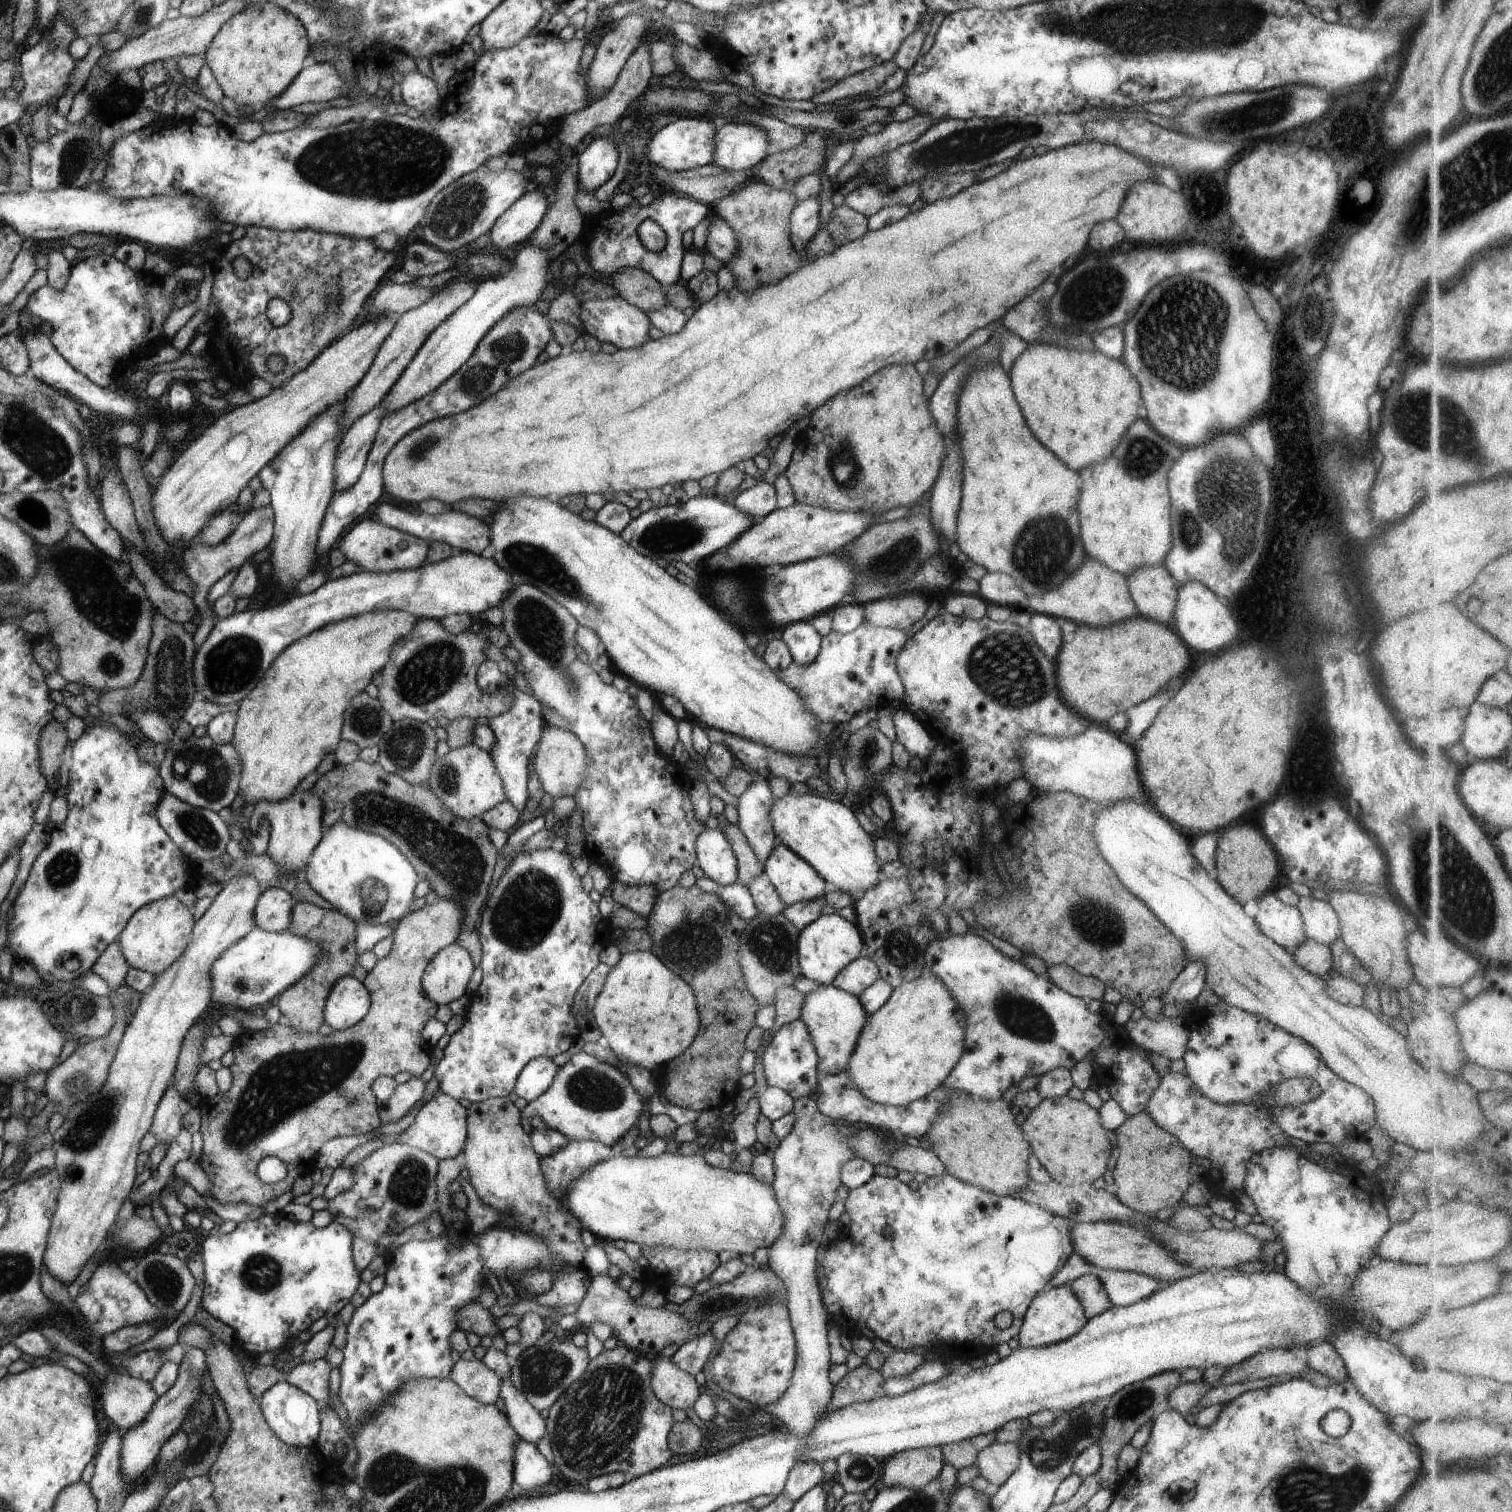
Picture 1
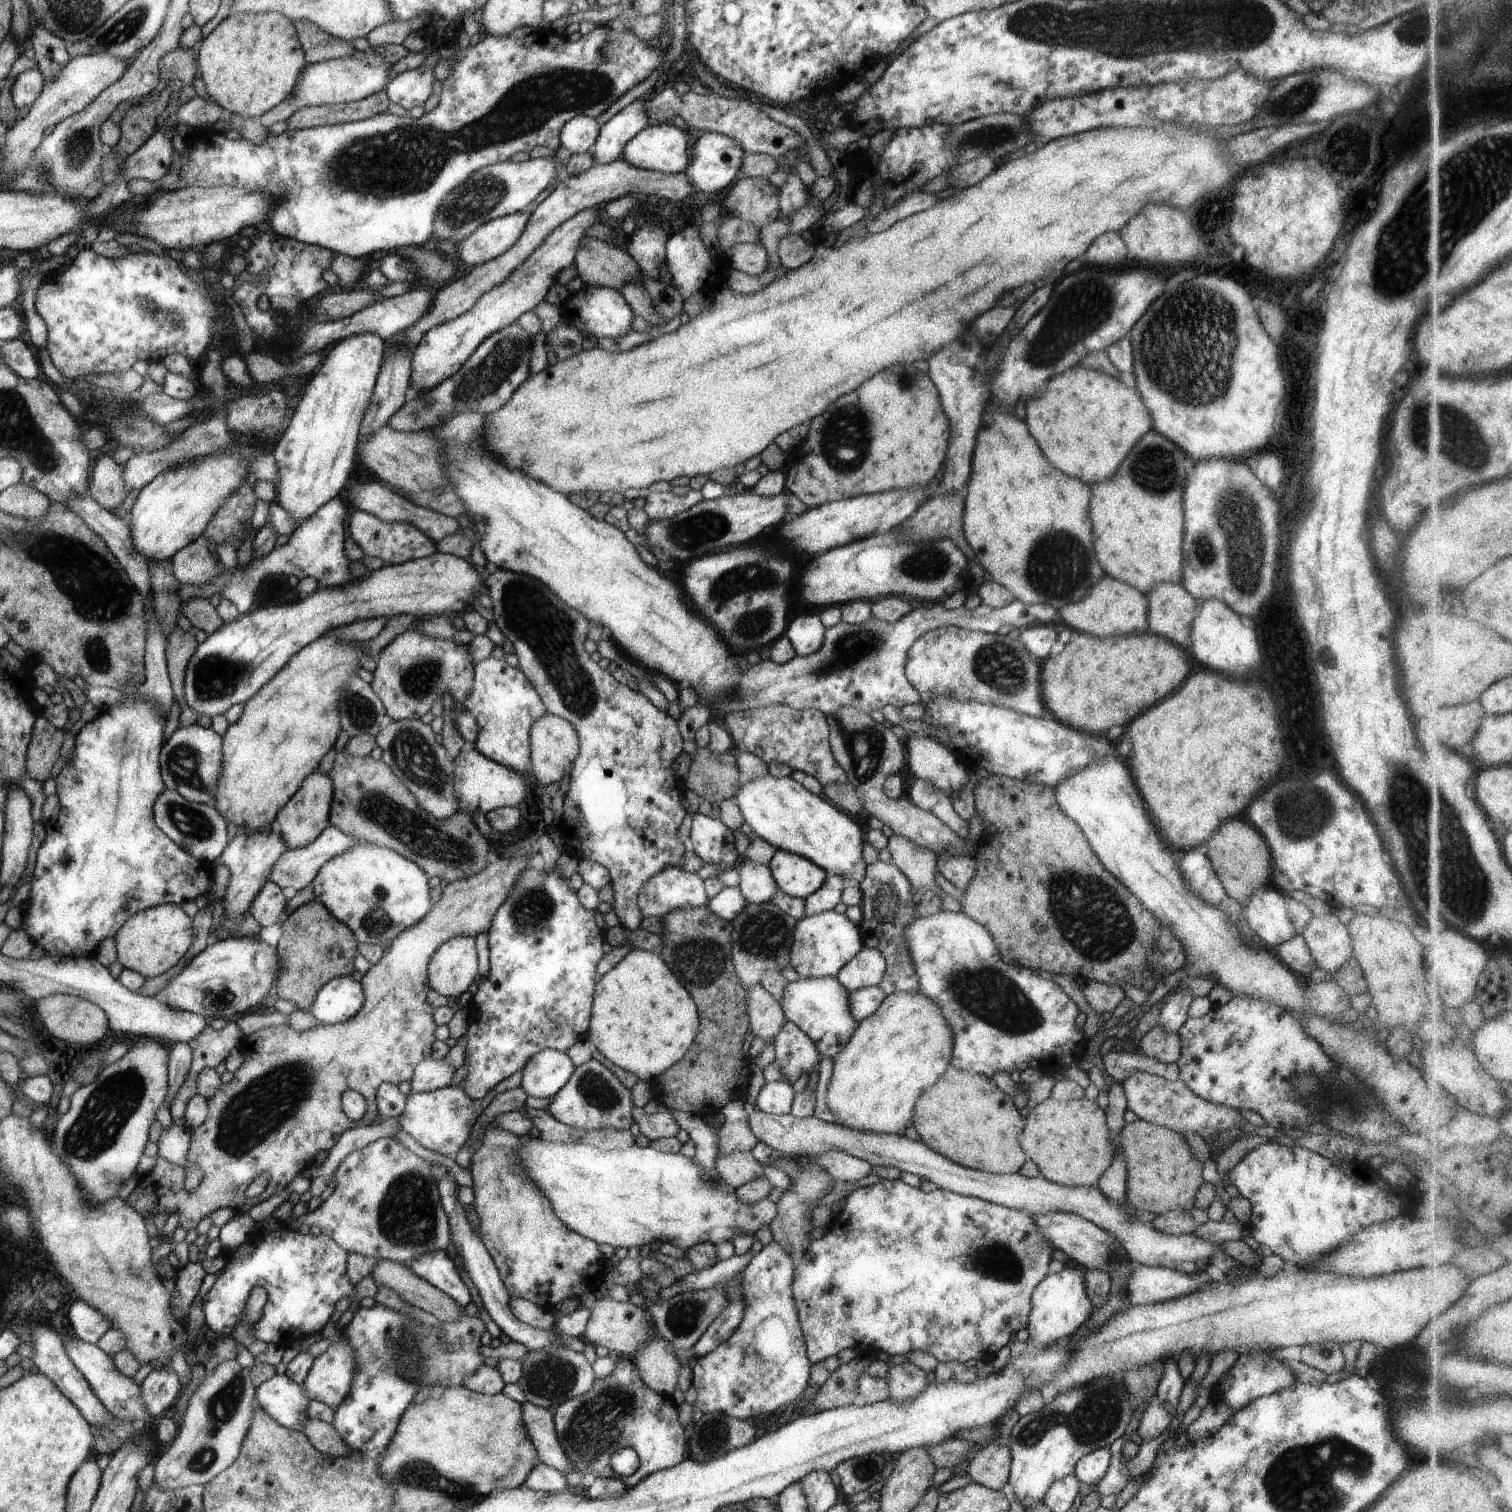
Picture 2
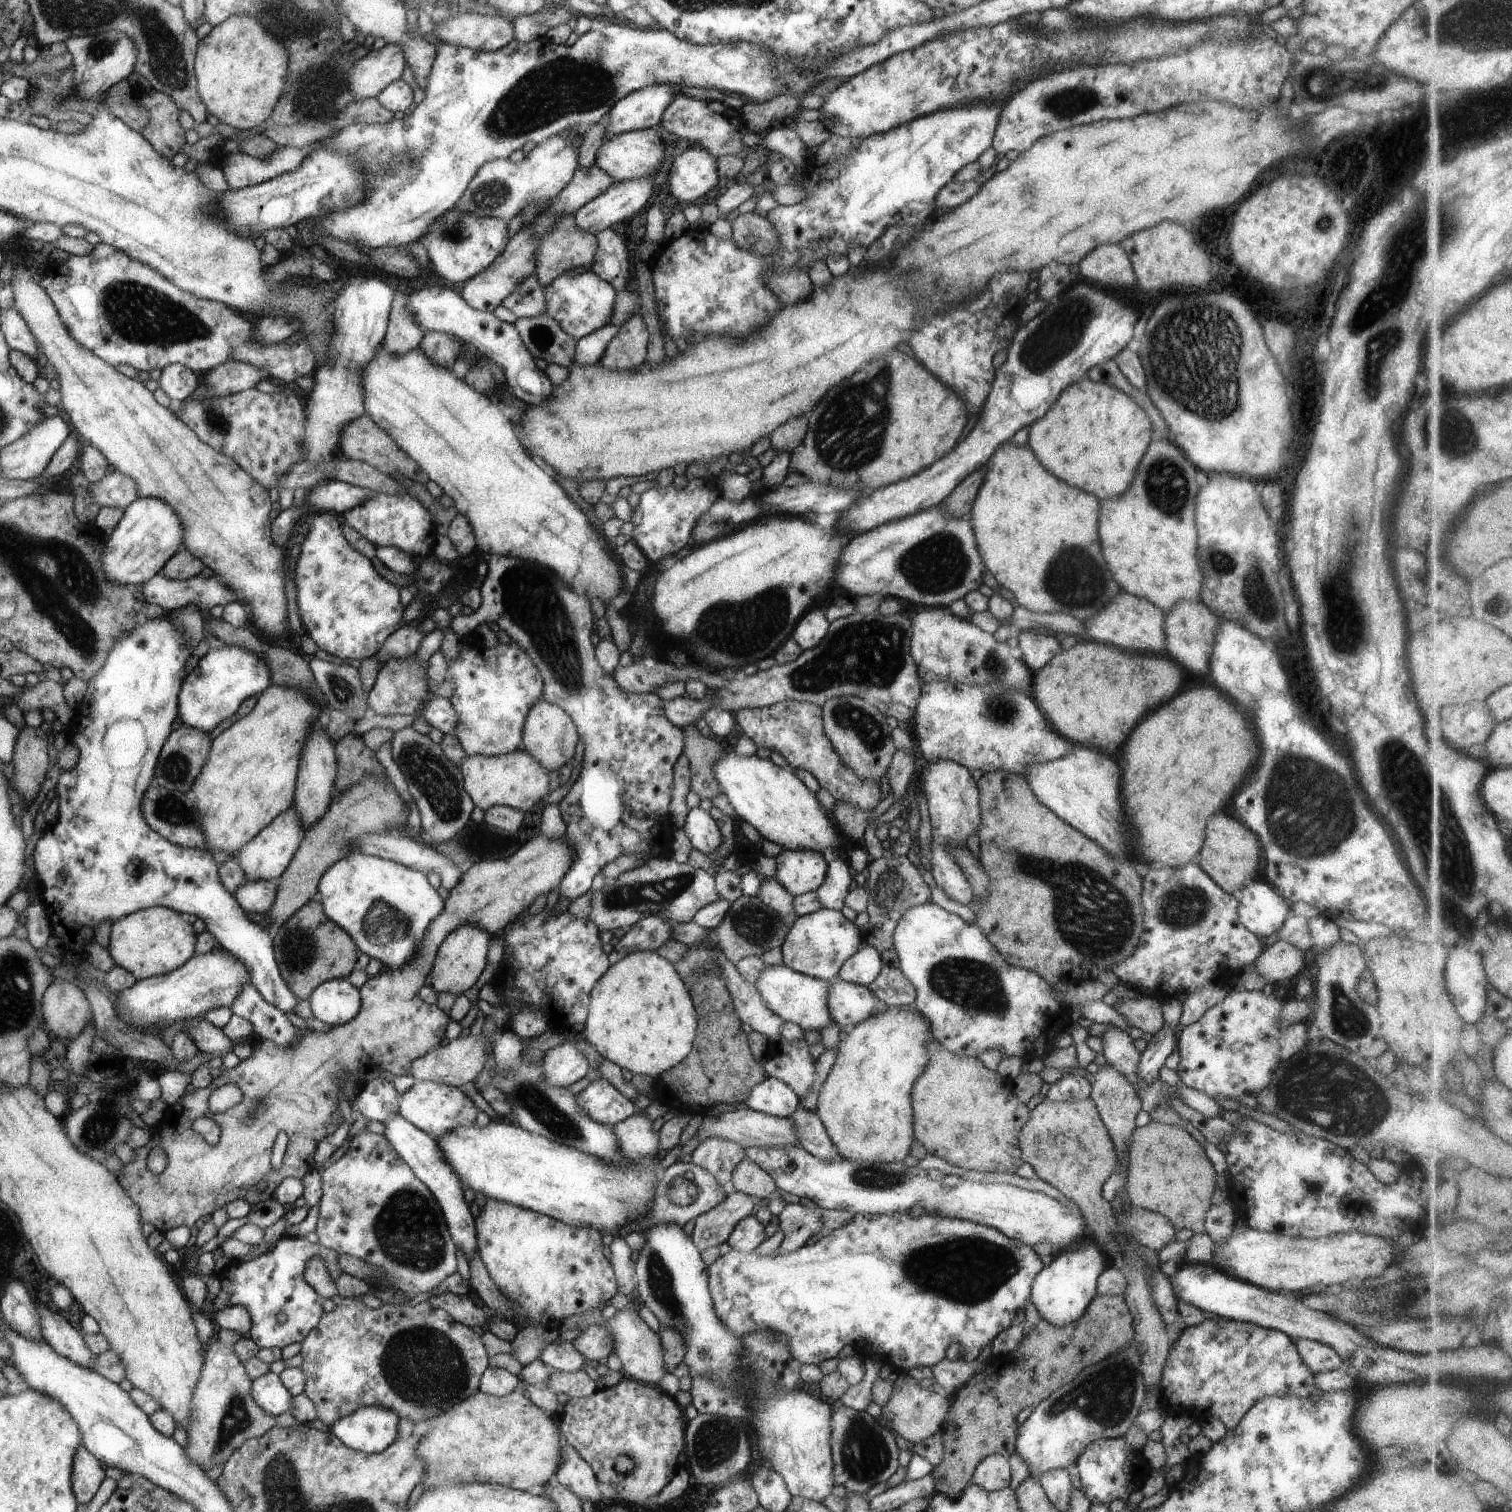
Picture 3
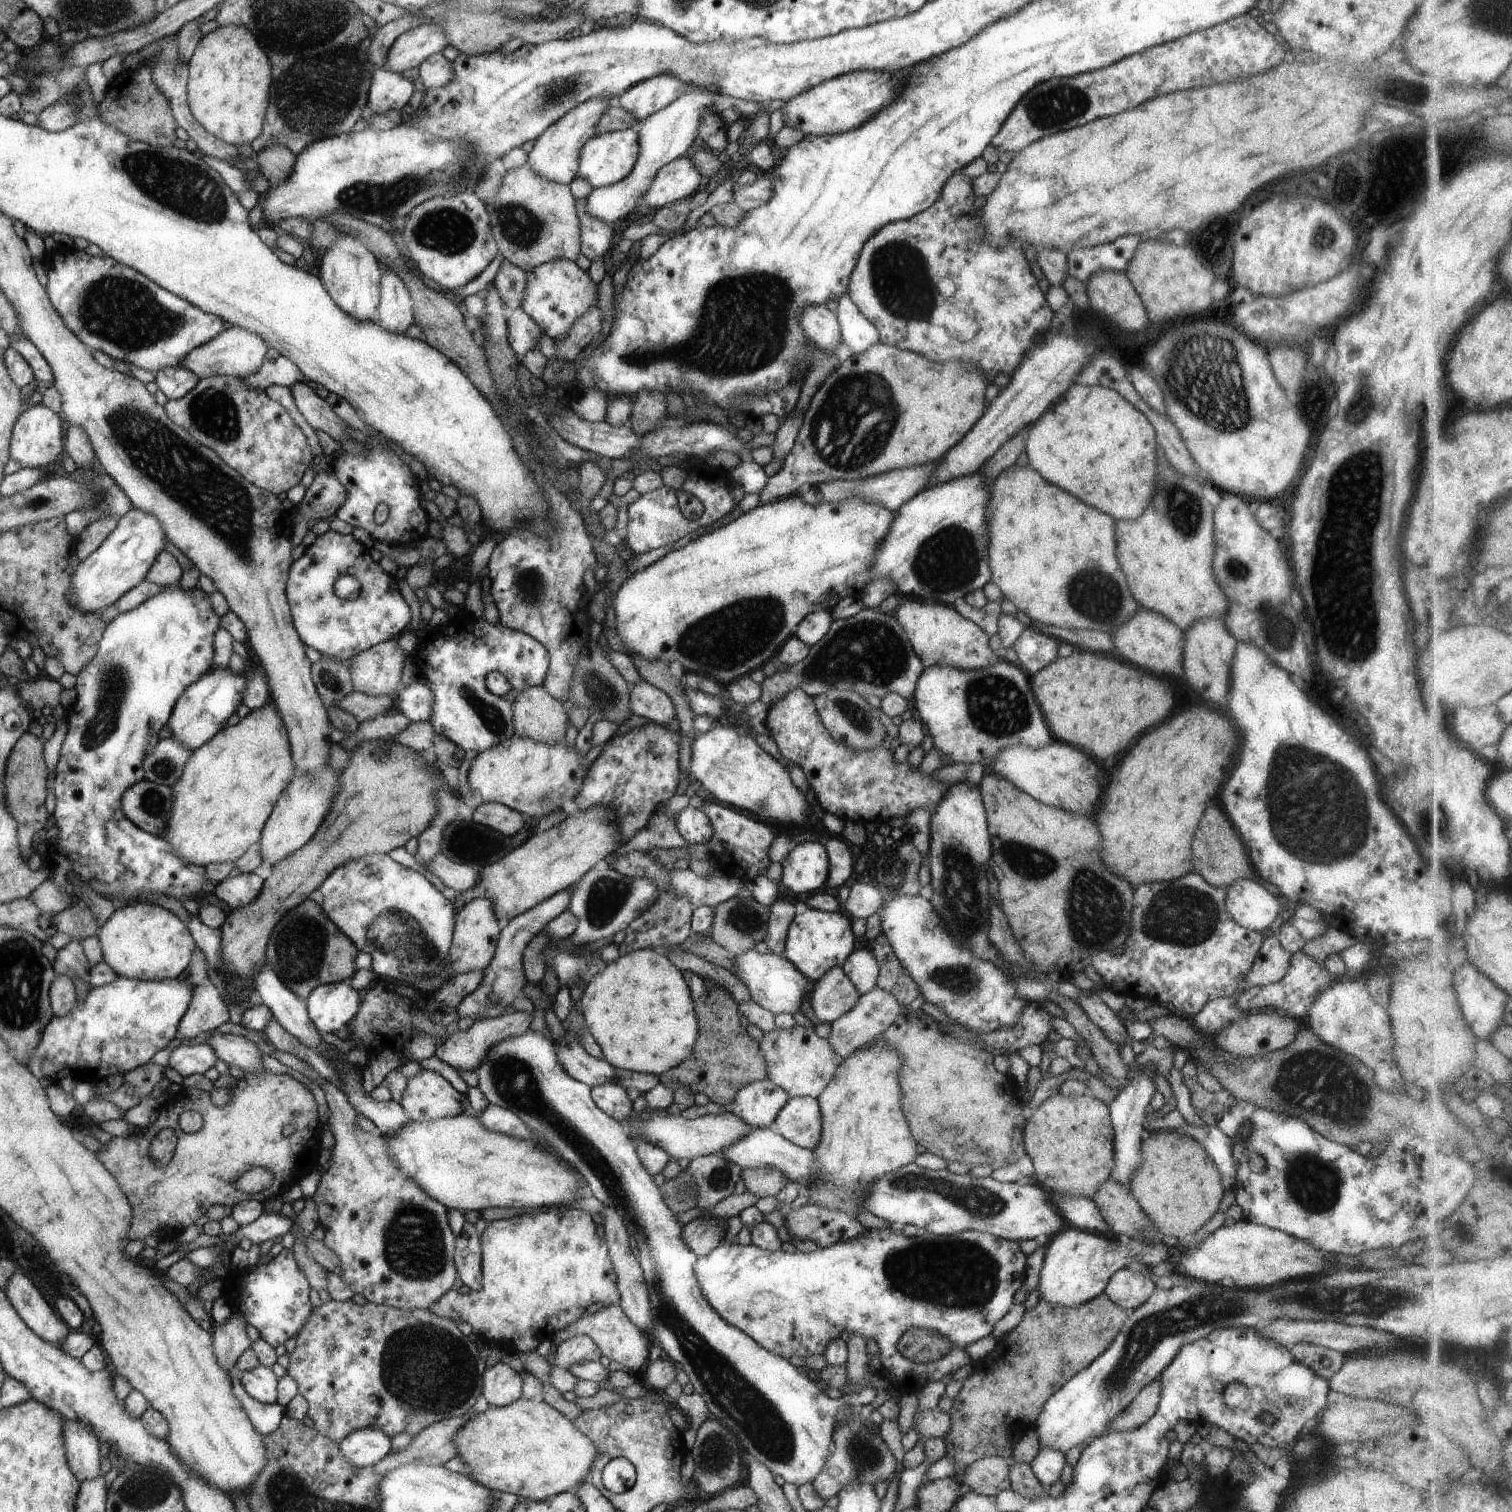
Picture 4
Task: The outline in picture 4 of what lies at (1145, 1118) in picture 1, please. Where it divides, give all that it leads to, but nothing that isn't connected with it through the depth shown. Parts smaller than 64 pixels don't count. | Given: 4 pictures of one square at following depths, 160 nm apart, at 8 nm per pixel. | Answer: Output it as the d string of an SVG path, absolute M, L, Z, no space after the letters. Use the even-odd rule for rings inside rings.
M1174 1129L1152 1131L1141 1142L1141 1153L1143 1161L1138 1170L1133 1172L1129 1189L1143 1212L1156 1223L1162 1237L1168 1235L1186 1240L1220 1211L1220 1202L1226 1192L1222 1186L1222 1177L1212 1158L1194 1137Z

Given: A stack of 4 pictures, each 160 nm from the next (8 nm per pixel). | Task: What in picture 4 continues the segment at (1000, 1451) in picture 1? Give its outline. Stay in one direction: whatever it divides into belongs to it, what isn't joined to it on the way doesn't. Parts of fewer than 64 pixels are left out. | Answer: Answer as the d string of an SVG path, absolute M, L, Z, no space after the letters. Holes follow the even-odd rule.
M1000 1456L978 1458L966 1468L962 1476L962 1485L966 1485L970 1492L986 1496L1010 1489L1008 1461Z

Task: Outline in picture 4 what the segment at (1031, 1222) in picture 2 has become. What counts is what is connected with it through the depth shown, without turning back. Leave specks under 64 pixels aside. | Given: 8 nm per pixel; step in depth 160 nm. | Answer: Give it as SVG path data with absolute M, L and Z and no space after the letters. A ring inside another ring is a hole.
M894 1226L887 1228L871 1228L869 1231L858 1235L855 1239L846 1239L845 1241L835 1242L827 1247L817 1247L814 1251L805 1253L804 1251L792 1251L786 1252L782 1249L776 1249L775 1251L767 1251L756 1245L740 1245L732 1244L725 1246L718 1246L706 1254L706 1256L698 1257L696 1264L694 1264L694 1272L696 1272L696 1280L698 1280L698 1286L702 1288L702 1294L704 1298L708 1300L708 1304L716 1310L718 1316L722 1318L724 1322L734 1326L739 1331L745 1332L752 1340L755 1340L760 1346L763 1346L766 1350L783 1356L786 1359L792 1358L792 1356L798 1356L798 1358L806 1358L806 1356L812 1356L812 1354L822 1354L830 1342L841 1338L842 1333L846 1332L849 1335L862 1336L862 1338L872 1338L876 1341L879 1348L880 1360L882 1366L884 1366L884 1373L882 1376L884 1380L889 1384L894 1392L901 1393L918 1393L921 1388L928 1386L931 1382L936 1382L942 1379L944 1376L957 1372L962 1366L972 1363L970 1355L966 1352L966 1348L970 1344L974 1344L977 1340L986 1338L989 1334L992 1334L994 1326L1000 1321L1013 1307L1014 1296L1018 1292L1019 1288L1025 1283L1025 1275L1027 1272L1026 1260L1028 1255L1021 1249L1019 1242L1009 1241L1003 1238L996 1238L990 1233L983 1233L974 1229L968 1229L950 1236L938 1236L934 1233L923 1231L919 1232L915 1237L906 1236L902 1227ZM912 1328L926 1328L926 1330L934 1330L934 1332L940 1332L942 1336L946 1336L952 1344L952 1350L948 1352L948 1356L936 1360L936 1362L929 1363L917 1363L913 1360L904 1358L898 1349L896 1344L898 1340L902 1338L902 1334L906 1330Z

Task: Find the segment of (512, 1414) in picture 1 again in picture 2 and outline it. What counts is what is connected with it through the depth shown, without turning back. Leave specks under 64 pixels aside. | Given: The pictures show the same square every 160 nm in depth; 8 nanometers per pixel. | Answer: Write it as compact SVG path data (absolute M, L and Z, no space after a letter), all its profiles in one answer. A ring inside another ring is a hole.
M528 1401L522 1403L521 1408L527 1434L537 1449L539 1459L547 1465L556 1467L563 1475L575 1471L558 1442L550 1410Z

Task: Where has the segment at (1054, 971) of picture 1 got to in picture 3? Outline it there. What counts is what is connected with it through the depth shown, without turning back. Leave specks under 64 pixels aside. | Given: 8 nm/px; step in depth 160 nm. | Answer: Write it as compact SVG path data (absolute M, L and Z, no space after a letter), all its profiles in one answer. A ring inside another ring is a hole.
M1151 998L1120 999L1112 1005L1128 1021L1130 1027L1140 1028L1142 1032L1154 1034L1162 1028L1162 1004Z

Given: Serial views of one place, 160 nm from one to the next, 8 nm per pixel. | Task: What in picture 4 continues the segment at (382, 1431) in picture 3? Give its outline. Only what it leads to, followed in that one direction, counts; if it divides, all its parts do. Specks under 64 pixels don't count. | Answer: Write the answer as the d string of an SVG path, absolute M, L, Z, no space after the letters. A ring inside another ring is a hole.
M362 1428L338 1444L350 1466L364 1468L382 1461L391 1450L391 1438L380 1428Z

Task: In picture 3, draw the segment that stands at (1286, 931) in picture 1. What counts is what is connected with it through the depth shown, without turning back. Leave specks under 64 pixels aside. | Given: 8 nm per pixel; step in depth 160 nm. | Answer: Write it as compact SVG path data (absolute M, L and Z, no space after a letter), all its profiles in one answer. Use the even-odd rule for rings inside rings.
M1249 880L1237 897L1239 921L1262 938L1278 934L1292 909L1271 885L1256 880Z

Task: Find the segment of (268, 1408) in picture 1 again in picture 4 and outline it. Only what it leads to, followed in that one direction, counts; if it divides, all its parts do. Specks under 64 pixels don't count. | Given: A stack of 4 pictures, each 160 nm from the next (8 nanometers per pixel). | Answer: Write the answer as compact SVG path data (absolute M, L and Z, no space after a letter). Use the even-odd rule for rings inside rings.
M256 1366L252 1370L239 1373L240 1384L254 1400L262 1404L275 1404L278 1397L279 1378L270 1367Z

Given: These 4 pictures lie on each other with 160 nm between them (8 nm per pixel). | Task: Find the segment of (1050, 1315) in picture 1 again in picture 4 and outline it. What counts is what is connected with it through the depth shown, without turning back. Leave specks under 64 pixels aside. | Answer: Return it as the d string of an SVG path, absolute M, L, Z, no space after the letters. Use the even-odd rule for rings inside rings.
M1066 1227L1048 1244L1040 1272L1040 1298L1046 1305L1078 1308L1096 1298L1108 1286L1110 1278L1131 1262L1140 1262L1143 1266L1154 1267L1164 1260L1172 1260L1168 1247L1160 1242L1156 1245L1135 1241L1126 1235L1104 1236L1087 1230Z

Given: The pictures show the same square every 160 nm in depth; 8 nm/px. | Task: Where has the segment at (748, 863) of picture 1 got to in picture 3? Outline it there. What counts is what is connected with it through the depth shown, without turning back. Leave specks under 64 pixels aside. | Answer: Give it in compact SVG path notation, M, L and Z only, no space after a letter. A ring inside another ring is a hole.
M765 878L760 883L756 893L766 906L778 912L779 917L786 923L792 924L798 917L793 909L794 896L791 895L775 878Z

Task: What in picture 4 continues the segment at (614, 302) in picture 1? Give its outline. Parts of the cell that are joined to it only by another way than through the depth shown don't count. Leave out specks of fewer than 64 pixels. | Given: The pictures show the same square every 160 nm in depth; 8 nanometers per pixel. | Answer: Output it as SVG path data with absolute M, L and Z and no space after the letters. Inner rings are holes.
M569 260L550 261L538 265L527 275L525 302L521 308L540 325L540 328L552 340L565 339L574 321L580 318L584 312L588 312L588 308L596 305L598 300L598 284L590 279L588 271L580 269L575 262Z

